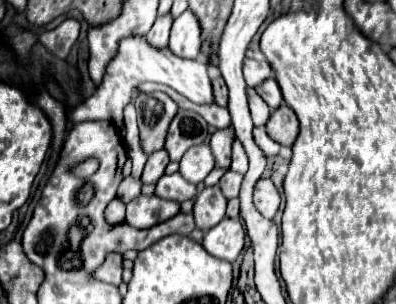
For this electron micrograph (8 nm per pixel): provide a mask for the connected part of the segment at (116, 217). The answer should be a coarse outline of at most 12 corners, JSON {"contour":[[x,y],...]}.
{"contour":[[119,198],[107,206],[105,218],[111,224],[125,220],[125,202]]}

